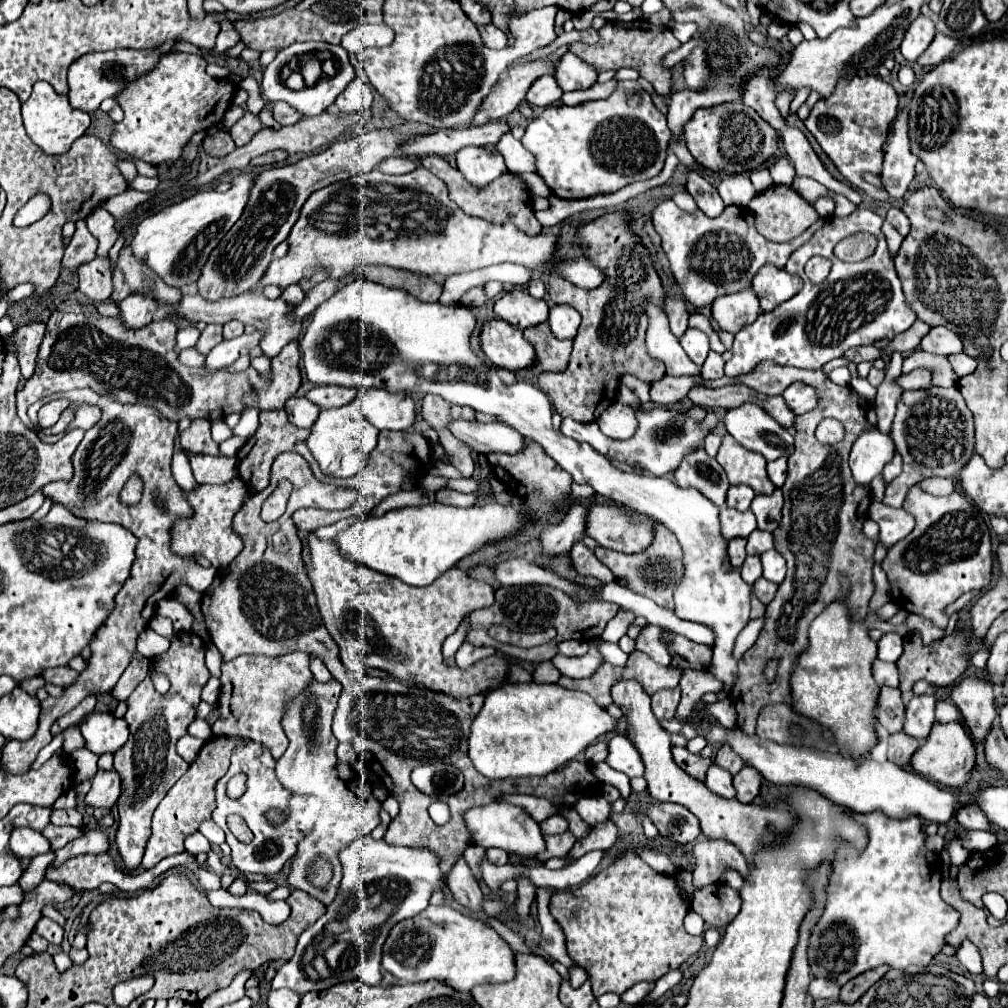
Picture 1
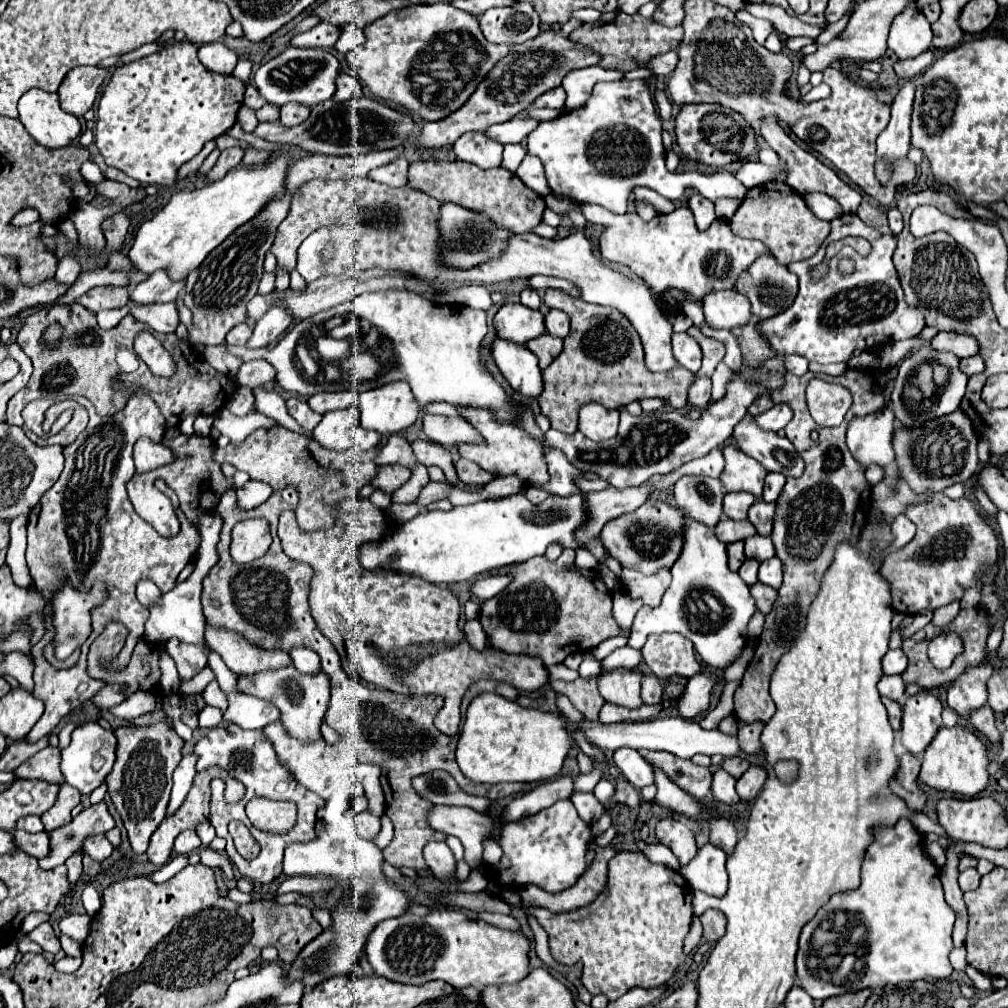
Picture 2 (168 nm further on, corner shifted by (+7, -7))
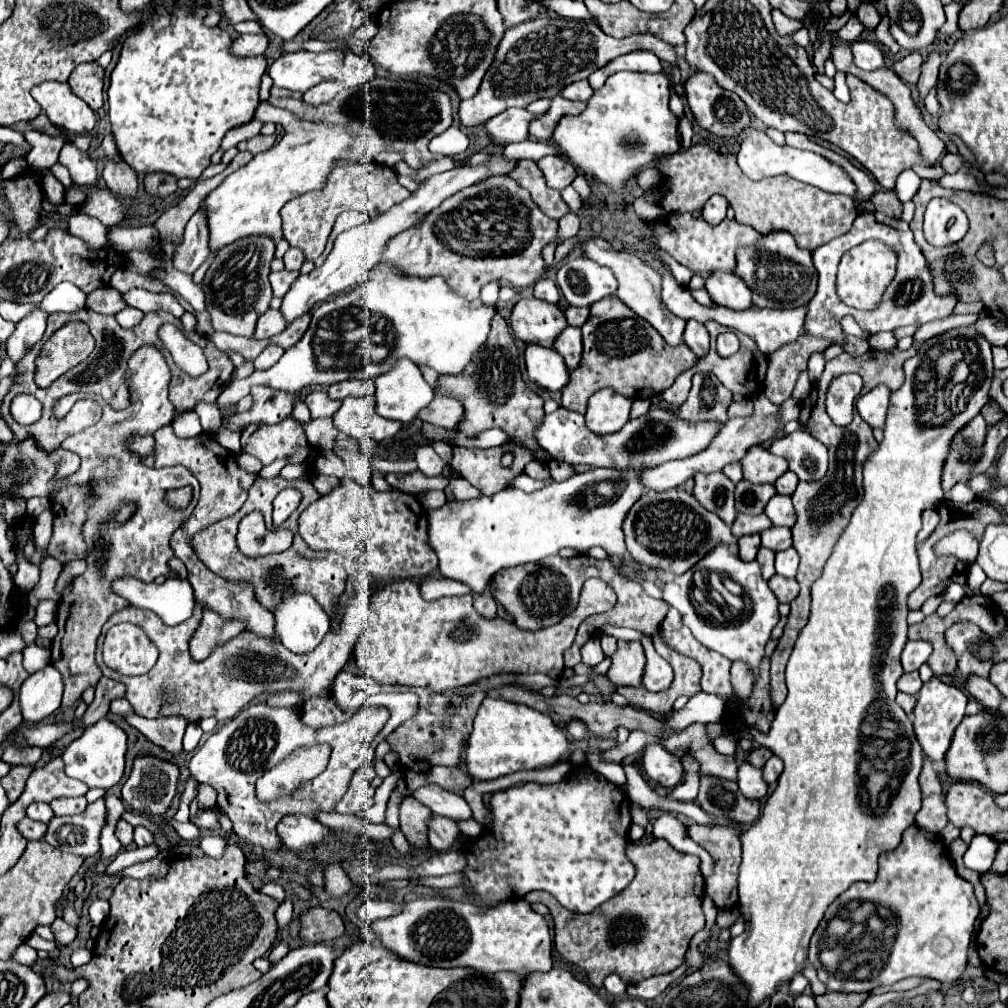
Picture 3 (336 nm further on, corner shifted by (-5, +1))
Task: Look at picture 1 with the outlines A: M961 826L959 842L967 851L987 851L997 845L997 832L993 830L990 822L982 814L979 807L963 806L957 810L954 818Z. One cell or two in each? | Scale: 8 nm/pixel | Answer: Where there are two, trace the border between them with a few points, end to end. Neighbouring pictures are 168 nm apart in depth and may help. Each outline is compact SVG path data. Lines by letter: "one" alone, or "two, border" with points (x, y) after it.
A: two, border (962, 831), (972, 829), (993, 831)

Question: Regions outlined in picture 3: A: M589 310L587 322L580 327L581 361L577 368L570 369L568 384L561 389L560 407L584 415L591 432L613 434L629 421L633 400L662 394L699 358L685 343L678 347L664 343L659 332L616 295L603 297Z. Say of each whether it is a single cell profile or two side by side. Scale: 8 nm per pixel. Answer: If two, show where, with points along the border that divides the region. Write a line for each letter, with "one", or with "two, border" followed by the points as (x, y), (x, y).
A: two, border (632, 400), (611, 387), (604, 387), (595, 391), (588, 398), (584, 414)

